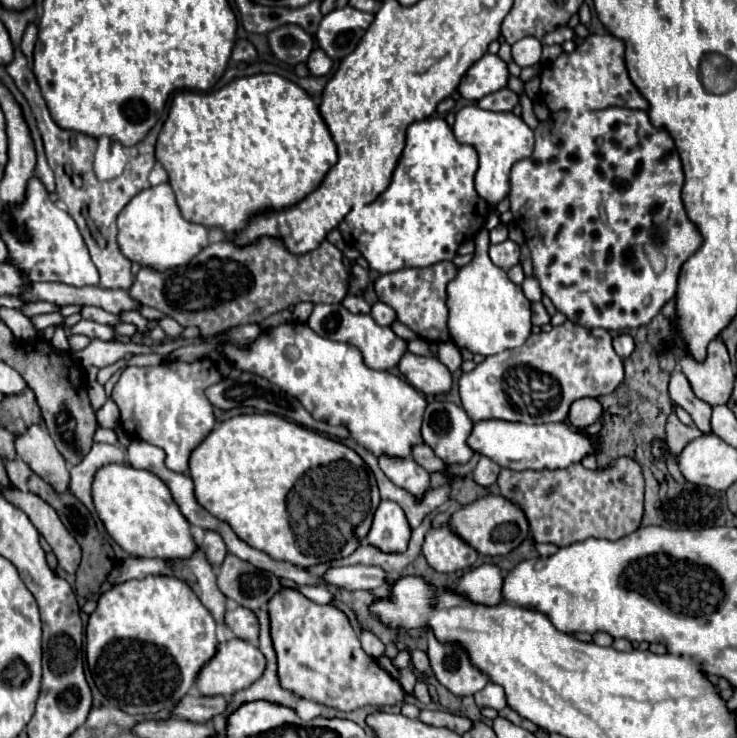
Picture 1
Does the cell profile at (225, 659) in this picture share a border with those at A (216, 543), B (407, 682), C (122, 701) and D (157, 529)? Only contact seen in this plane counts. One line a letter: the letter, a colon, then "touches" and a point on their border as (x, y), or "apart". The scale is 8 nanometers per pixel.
A: apart
B: apart
C: touches (205, 665)
D: apart

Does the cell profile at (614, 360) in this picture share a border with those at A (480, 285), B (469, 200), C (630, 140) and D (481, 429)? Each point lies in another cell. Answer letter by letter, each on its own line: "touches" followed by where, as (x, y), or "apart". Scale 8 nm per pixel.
A: touches (509, 349)
B: apart
C: touches (590, 327)
D: touches (520, 421)

